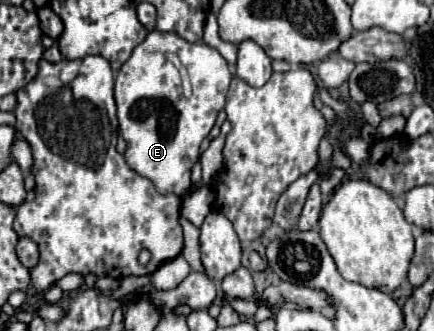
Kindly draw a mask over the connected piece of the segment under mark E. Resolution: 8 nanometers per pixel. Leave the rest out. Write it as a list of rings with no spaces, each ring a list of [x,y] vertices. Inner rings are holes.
[[[151,31],[151,33],[147,35],[147,39],[133,49],[133,55],[123,63],[123,67],[119,69],[119,73],[117,73],[117,77],[115,77],[117,119],[119,119],[121,135],[123,135],[123,139],[127,141],[127,151],[125,151],[125,161],[127,161],[127,165],[129,165],[133,171],[137,171],[139,175],[151,179],[159,193],[175,193],[175,195],[179,195],[179,197],[185,197],[185,195],[191,191],[191,167],[193,167],[195,161],[199,159],[199,145],[201,145],[201,141],[209,135],[209,131],[213,129],[215,119],[217,119],[217,113],[219,113],[219,111],[223,109],[223,105],[225,105],[225,95],[227,95],[227,89],[229,89],[231,79],[233,79],[233,75],[231,75],[229,63],[227,63],[213,47],[207,47],[205,43],[189,43],[189,41],[185,41],[183,37],[179,37],[179,35],[175,35],[175,33]],[[175,63],[187,63],[187,93],[183,91],[183,75],[181,75],[181,71],[179,71],[179,67],[177,67]]]

